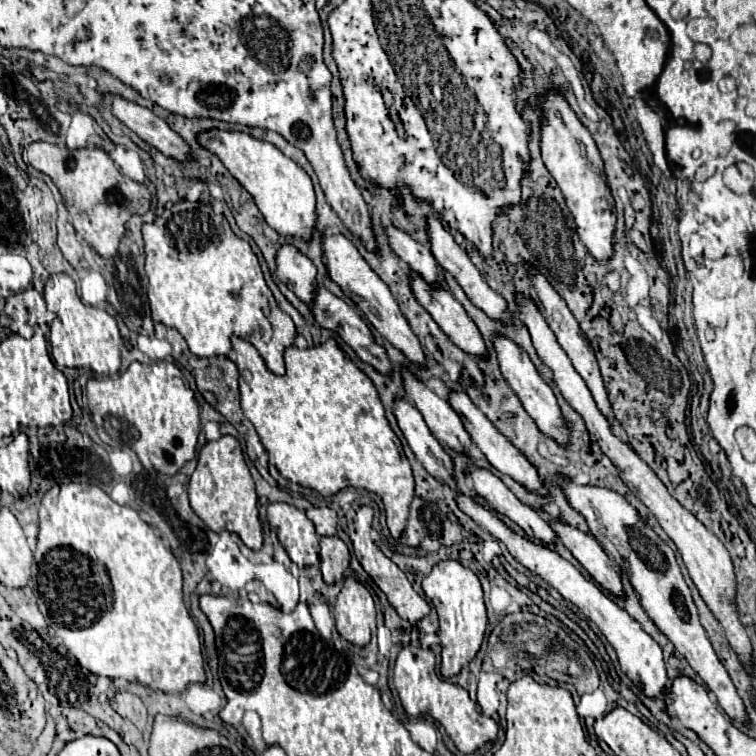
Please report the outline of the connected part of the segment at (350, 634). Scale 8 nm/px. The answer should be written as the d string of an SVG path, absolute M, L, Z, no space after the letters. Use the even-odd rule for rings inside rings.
M346 579L334 603L336 629L342 639L364 647L376 623L376 609L370 591L356 579Z

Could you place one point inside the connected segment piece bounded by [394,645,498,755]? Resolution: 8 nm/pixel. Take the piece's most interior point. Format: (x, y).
(421, 690)

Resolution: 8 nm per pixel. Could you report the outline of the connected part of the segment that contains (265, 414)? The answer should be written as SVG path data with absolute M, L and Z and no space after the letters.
M232 337L232 347L236 351L236 367L240 373L240 403L244 415L256 427L256 433L262 445L268 451L270 463L280 471L282 477L310 487L320 495L328 497L346 487L360 487L376 493L386 507L386 523L390 535L396 539L406 527L408 505L414 495L414 479L408 459L404 457L400 439L388 425L384 407L380 403L378 391L372 381L350 361L350 357L338 347L334 339L328 339L324 345L298 349L296 345L286 347L286 375L274 375L254 345L240 337Z

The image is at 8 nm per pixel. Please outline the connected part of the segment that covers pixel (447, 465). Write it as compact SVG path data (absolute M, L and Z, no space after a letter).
M396 397L394 399L394 415L396 415L398 427L404 433L410 449L414 451L418 461L422 461L426 471L452 485L454 483L452 459L444 451L440 441L436 437L432 437L420 411L410 401Z

